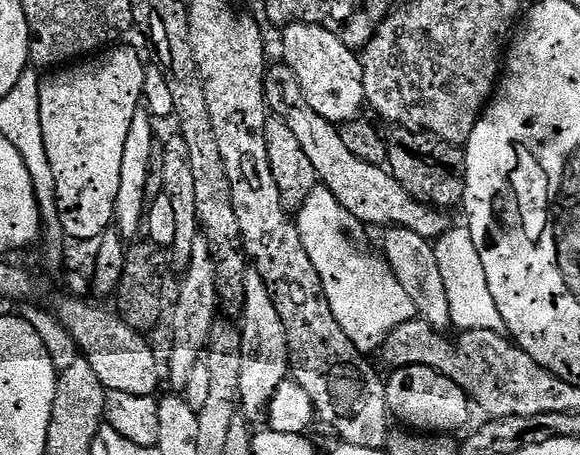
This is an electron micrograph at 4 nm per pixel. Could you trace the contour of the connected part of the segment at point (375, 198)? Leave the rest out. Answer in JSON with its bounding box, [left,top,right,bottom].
[263,64,452,240]

